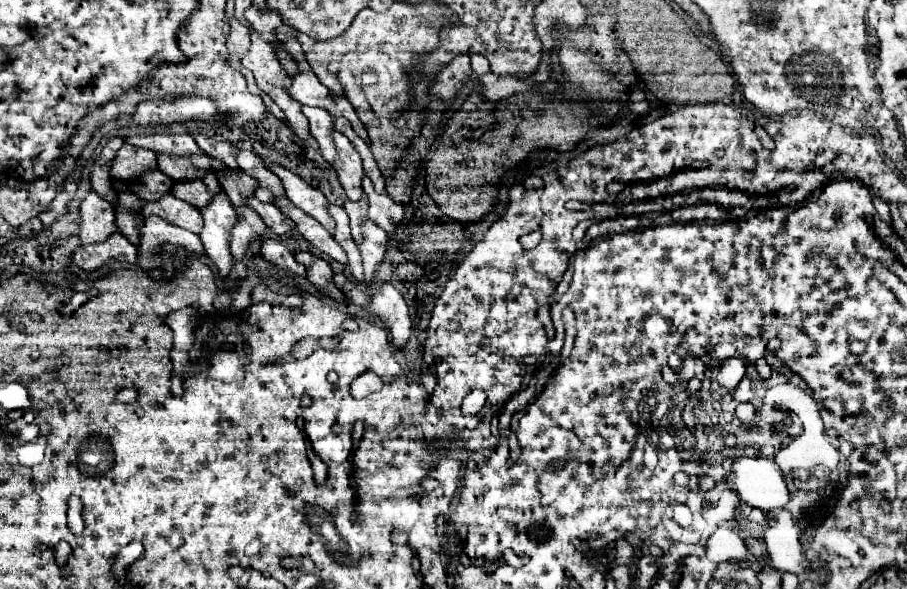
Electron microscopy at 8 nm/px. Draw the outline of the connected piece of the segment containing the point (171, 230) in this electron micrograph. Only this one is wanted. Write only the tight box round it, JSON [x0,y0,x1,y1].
[139,217,205,271]

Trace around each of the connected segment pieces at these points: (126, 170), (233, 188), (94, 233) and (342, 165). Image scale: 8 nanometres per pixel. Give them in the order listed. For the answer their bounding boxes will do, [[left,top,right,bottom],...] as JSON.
[[111,143,157,181],[217,173,259,209],[79,191,119,243],[333,131,363,201]]

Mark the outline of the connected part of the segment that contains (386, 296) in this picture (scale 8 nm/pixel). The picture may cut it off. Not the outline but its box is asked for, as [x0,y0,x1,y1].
[335,273,411,349]

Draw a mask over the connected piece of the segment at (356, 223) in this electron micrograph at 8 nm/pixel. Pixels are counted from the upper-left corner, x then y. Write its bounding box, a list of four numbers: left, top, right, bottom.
[343,201,369,243]

